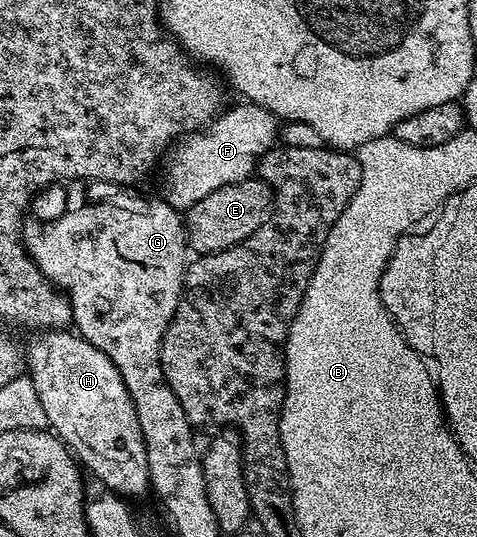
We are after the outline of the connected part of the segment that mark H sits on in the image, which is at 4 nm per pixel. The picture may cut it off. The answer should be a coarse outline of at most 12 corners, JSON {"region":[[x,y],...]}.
{"region":[[42,329],[24,367],[49,430],[107,492],[151,490],[112,361]]}

